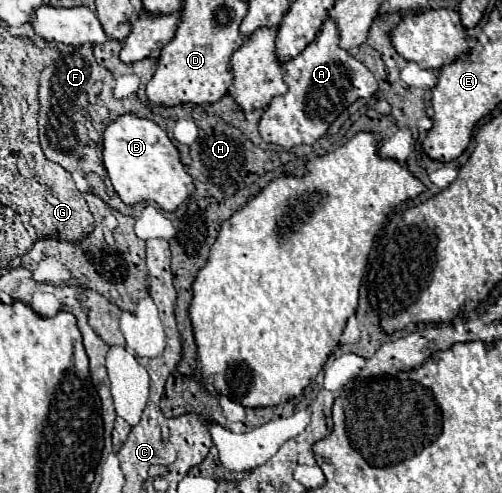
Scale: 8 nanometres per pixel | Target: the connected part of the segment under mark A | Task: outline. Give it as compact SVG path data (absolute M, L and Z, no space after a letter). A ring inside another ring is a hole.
M326 19L316 39L294 59L284 63L284 79L288 83L288 91L280 97L274 97L260 119L260 135L266 143L274 143L280 147L294 147L308 143L312 145L320 139L328 125L356 99L372 97L378 89L378 81L366 69L362 61L358 61L350 51L340 45L340 31L334 19Z

